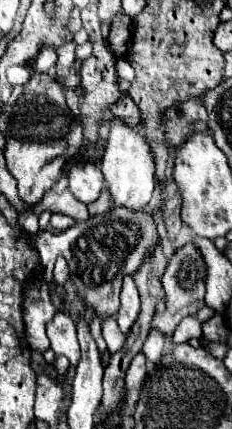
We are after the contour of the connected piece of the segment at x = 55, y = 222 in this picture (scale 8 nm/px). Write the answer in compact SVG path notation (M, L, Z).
M52 214L50 226L52 226L54 230L68 230L70 226L74 226L74 218L63 214Z

